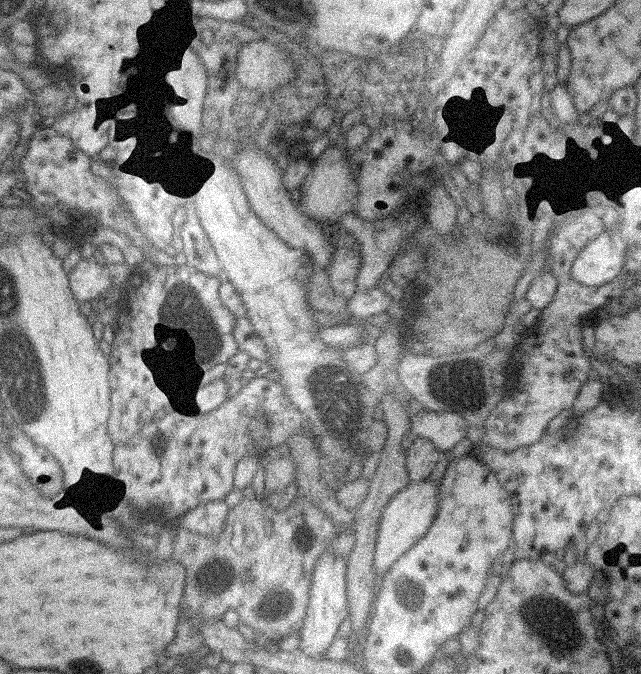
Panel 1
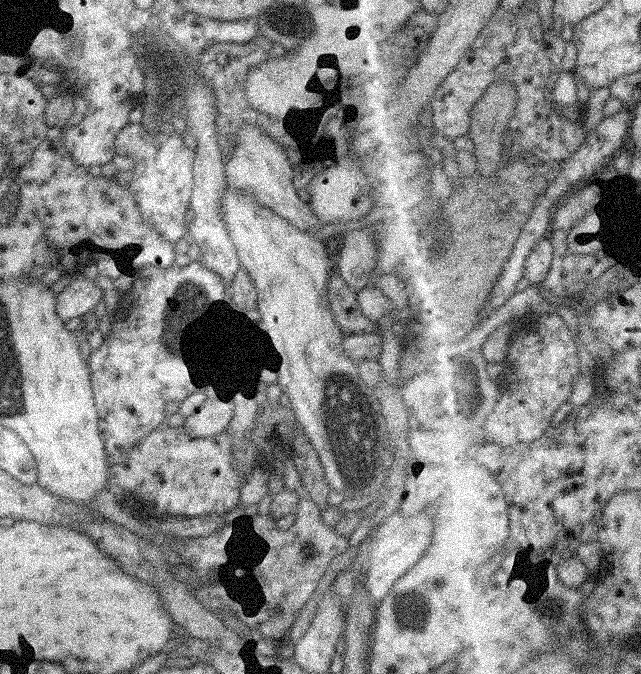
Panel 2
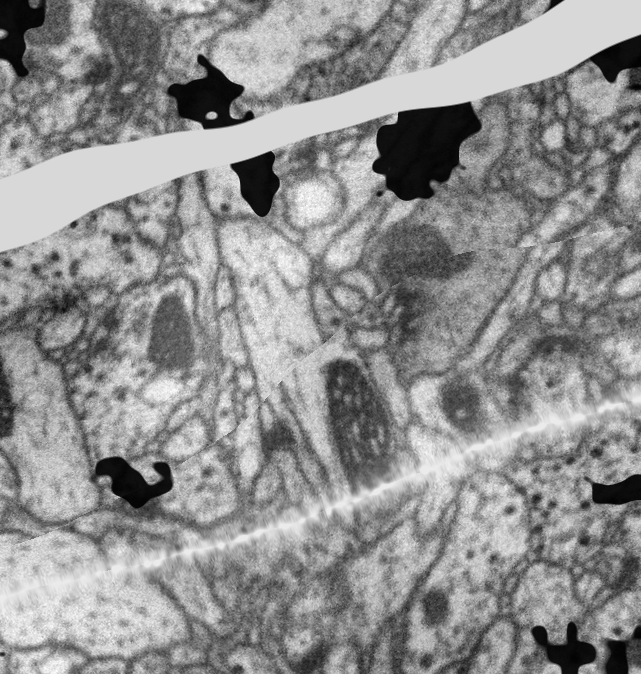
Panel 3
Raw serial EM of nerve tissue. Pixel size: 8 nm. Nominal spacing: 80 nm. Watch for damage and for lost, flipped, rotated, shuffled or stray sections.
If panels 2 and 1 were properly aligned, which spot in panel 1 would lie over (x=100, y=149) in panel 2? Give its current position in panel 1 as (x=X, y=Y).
(x=94, y=137)

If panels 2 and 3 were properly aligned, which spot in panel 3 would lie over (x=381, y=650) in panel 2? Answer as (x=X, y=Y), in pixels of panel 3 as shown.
(x=407, y=652)

